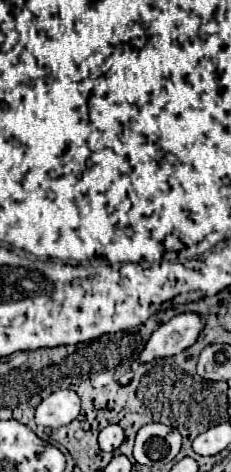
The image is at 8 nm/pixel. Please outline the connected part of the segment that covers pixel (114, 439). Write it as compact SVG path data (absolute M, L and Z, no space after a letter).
M109 424L99 432L99 446L103 452L113 452L125 440L123 428L119 424Z

